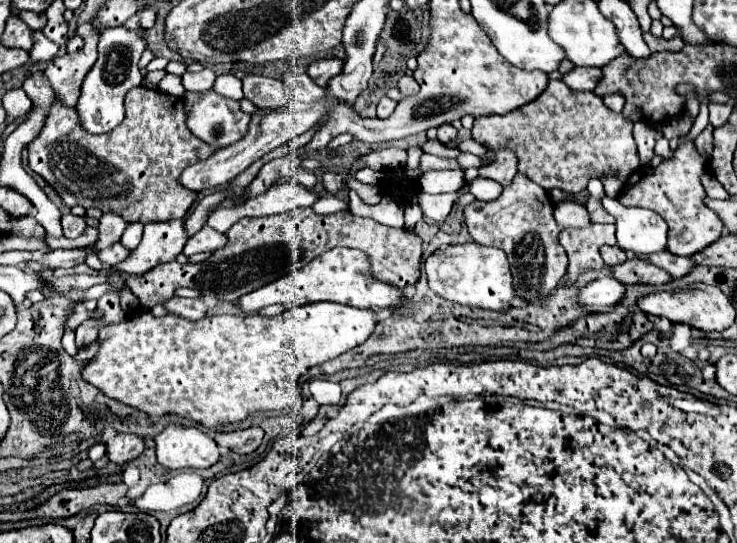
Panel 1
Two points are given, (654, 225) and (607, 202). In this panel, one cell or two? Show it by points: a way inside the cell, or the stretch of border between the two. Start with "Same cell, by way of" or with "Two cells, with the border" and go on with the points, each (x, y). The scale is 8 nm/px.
Same cell, by way of (648, 231)

